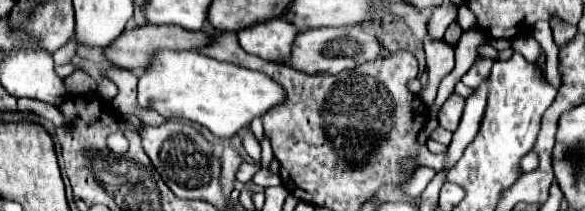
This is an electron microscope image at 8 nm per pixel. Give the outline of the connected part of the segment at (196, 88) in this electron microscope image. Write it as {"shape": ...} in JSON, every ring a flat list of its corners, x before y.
{"shape":[[157,50,153,56,151,66,143,70,139,76,139,106,151,108,159,112,165,118,185,118,195,124,201,124,209,128,217,138,229,138,235,132,239,132,243,126,247,126,253,118,261,116,275,104,283,100,283,88,275,84,271,78,267,78,261,72,241,68,231,62,219,62,215,58,209,58,205,54,199,54,195,50,191,52,179,52,179,50]]}

